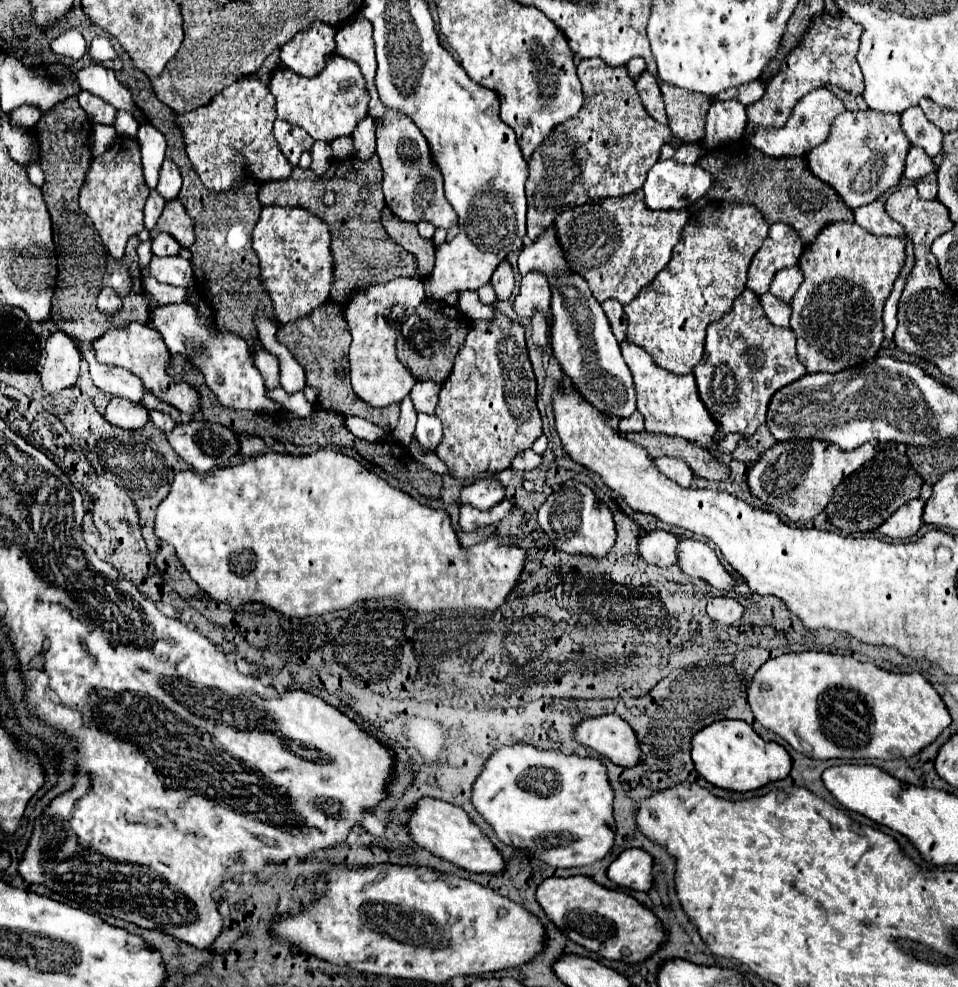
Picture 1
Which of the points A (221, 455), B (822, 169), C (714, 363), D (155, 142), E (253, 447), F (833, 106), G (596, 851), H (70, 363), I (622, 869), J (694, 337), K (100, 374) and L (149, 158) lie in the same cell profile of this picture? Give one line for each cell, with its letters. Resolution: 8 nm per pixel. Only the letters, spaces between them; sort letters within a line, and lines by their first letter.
A
B
C
D L
E
F
G
H
I
J
K

